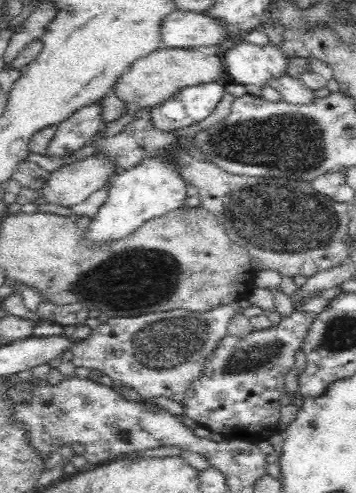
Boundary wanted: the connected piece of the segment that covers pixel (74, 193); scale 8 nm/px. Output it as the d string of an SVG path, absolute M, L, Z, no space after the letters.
M87 157L51 172L49 179L40 187L38 195L48 204L75 207L113 175L116 175L114 167L105 158Z

